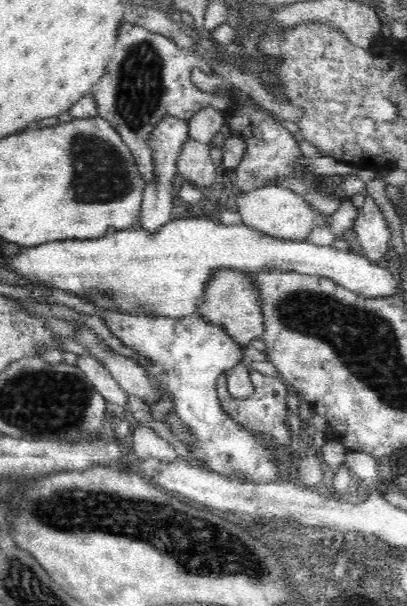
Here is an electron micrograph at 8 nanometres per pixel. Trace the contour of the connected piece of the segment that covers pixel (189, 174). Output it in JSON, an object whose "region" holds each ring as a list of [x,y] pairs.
{"region":[[[189,137],[177,162],[178,176],[196,187],[210,187],[215,183],[216,169],[210,158],[210,146]]]}

